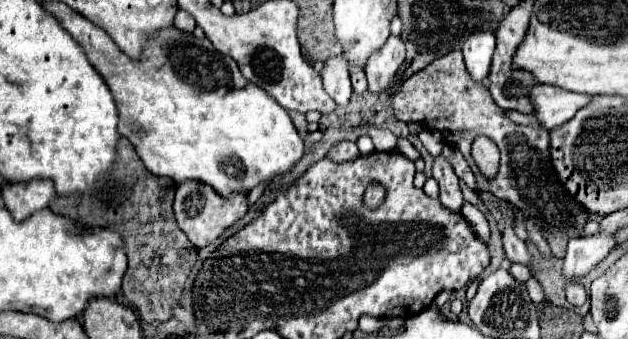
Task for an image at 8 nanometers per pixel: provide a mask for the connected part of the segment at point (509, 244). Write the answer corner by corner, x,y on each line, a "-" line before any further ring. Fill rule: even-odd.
506,227
502,231
502,241
504,241
504,251
506,251
506,257
510,261
516,261
516,263
524,263
524,265
530,265
530,253
526,249
526,243
522,239
516,237
514,229
512,227

